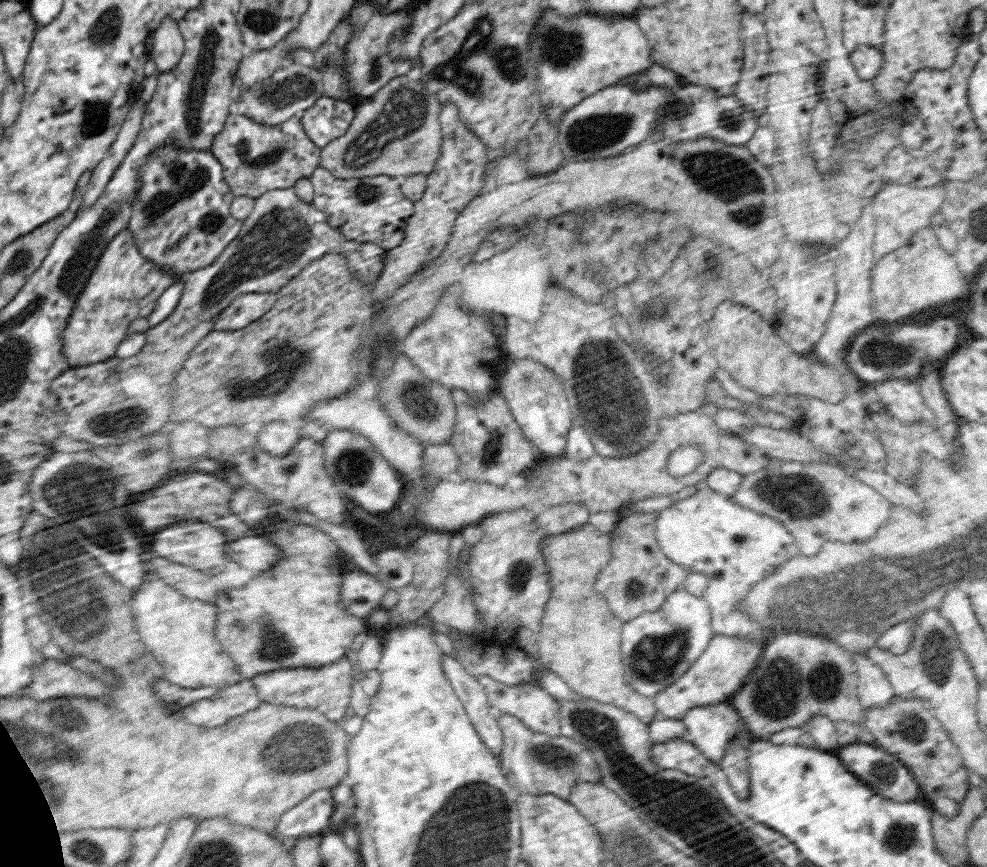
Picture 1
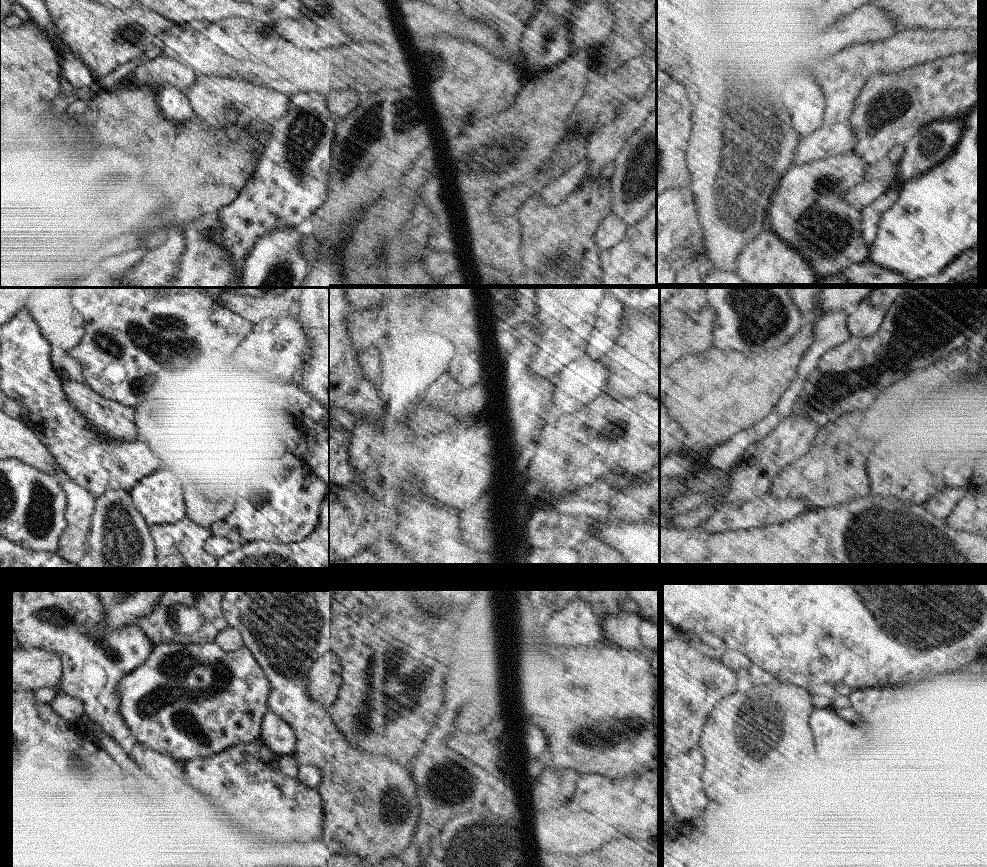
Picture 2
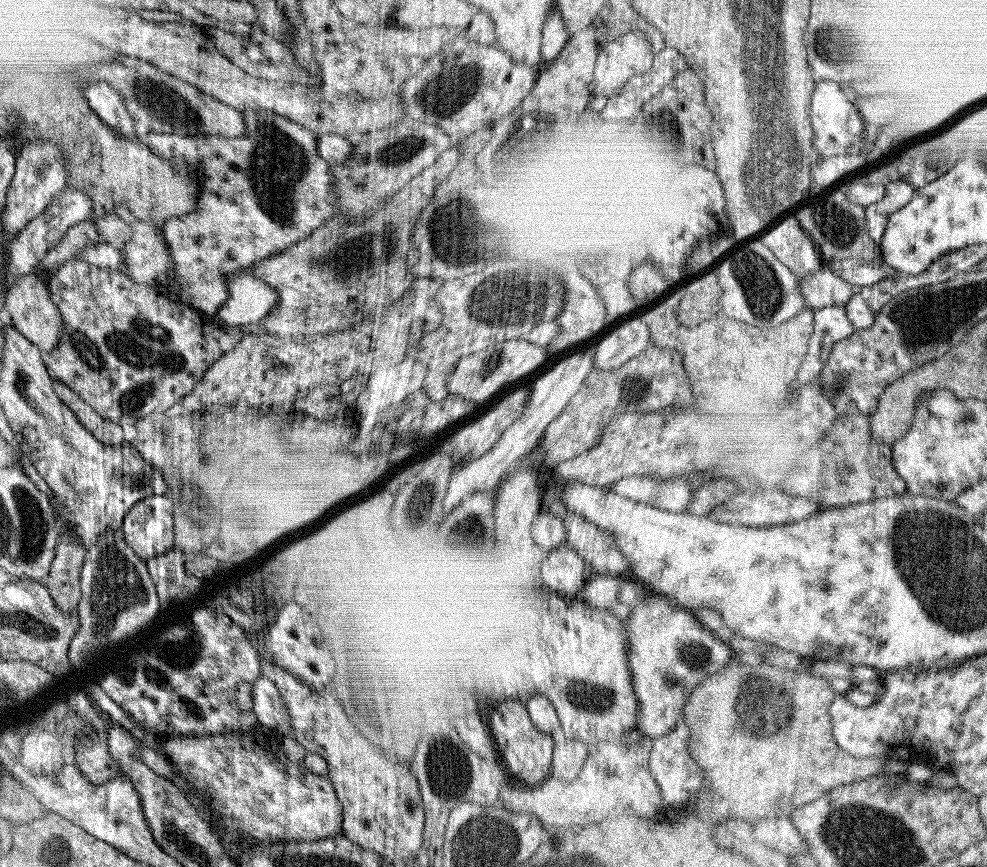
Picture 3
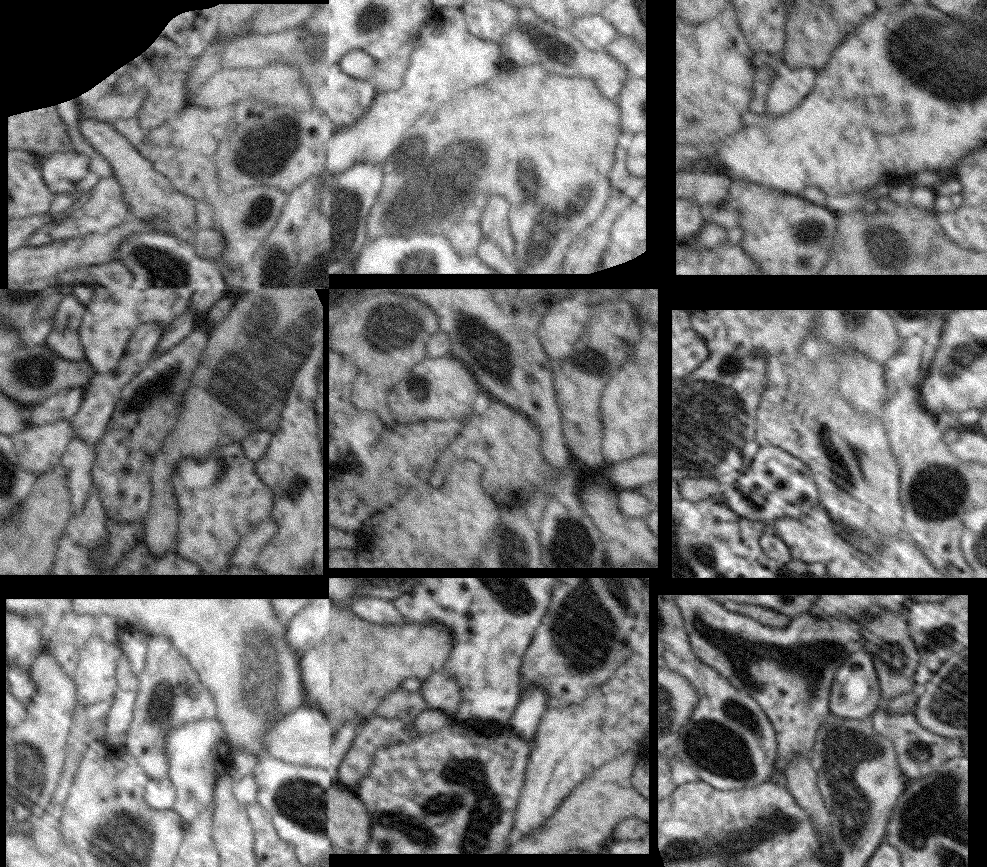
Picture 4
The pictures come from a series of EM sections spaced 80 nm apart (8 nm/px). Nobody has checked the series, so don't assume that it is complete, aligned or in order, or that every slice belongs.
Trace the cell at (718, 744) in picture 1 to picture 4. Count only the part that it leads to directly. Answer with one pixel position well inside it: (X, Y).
(41, 448)

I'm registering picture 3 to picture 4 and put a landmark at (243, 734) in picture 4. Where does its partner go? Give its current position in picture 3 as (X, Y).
(736, 203)

